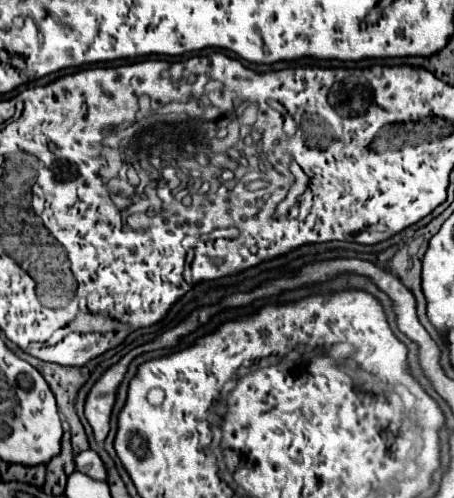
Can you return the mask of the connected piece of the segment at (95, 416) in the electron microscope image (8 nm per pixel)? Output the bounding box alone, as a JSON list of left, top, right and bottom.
[85,351,141,445]

